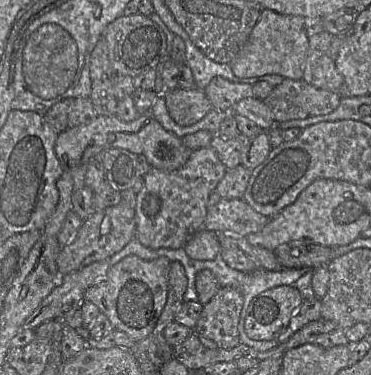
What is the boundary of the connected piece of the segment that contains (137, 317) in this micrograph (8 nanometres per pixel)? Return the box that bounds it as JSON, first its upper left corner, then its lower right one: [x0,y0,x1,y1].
[85,255,171,343]

